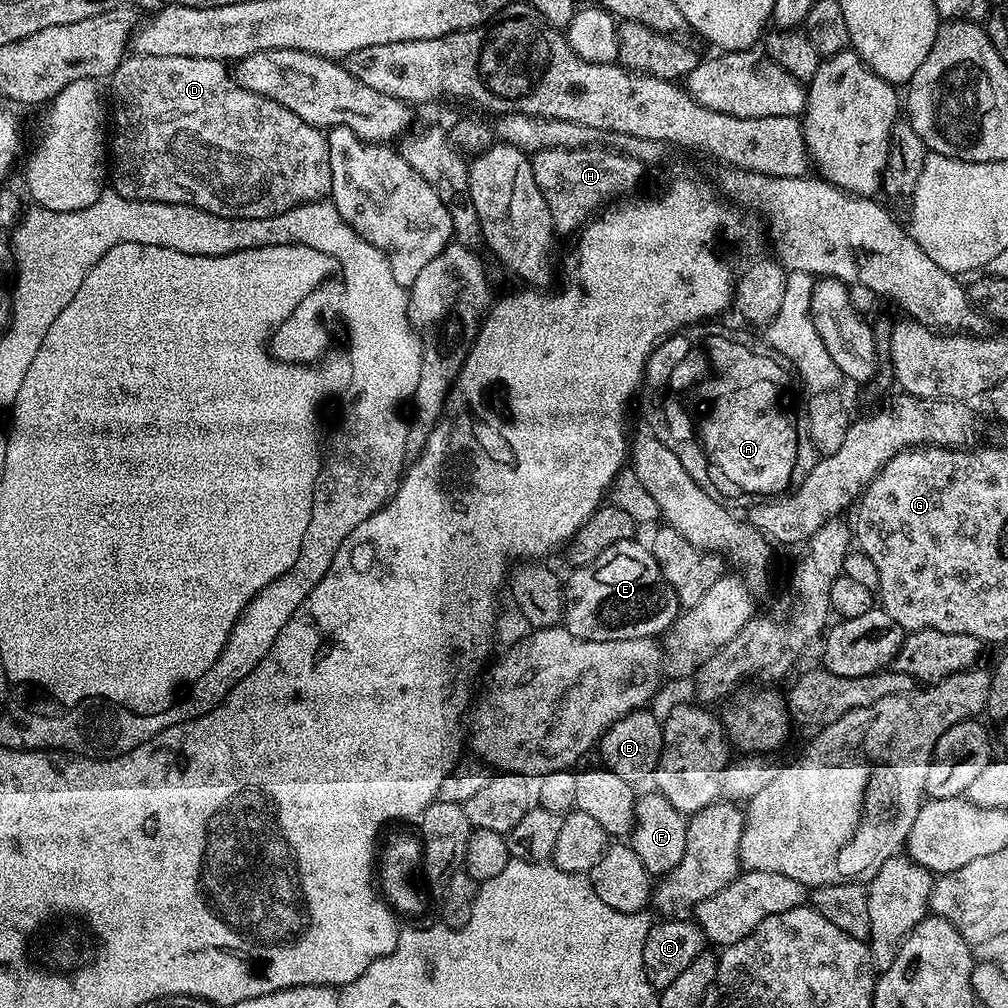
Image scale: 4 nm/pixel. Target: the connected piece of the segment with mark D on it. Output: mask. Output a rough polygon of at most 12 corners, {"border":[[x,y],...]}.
{"border":[[125,55],[118,196],[261,220],[328,138],[222,60]]}

